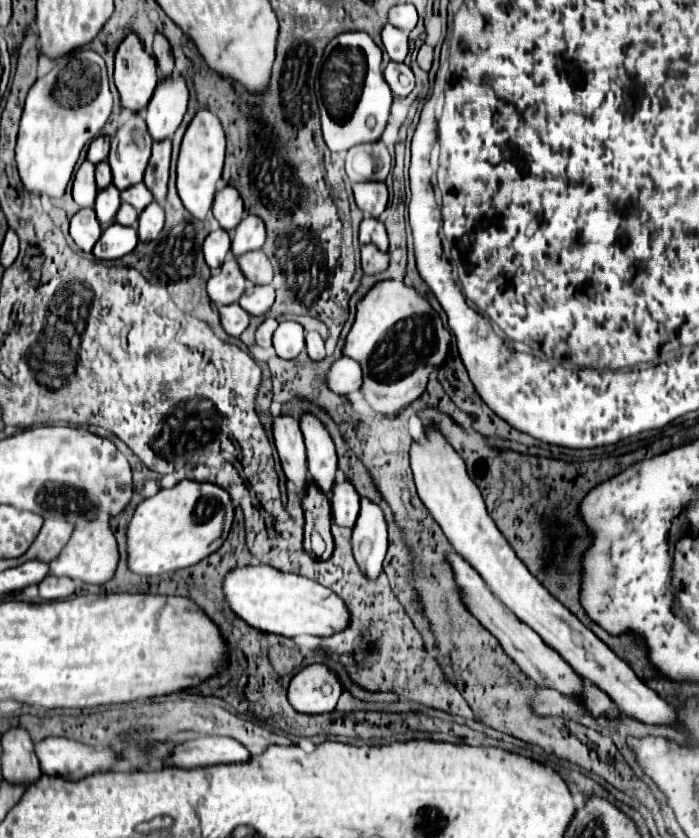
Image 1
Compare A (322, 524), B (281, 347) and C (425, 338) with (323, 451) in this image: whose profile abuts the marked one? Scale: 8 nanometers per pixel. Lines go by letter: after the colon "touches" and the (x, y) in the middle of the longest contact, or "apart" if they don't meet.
A: touches (320, 487)
B: apart
C: apart

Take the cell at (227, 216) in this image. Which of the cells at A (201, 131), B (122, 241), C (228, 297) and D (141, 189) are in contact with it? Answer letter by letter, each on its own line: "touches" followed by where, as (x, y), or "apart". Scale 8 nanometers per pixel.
A: touches (213, 200)
B: apart
C: apart
D: apart

